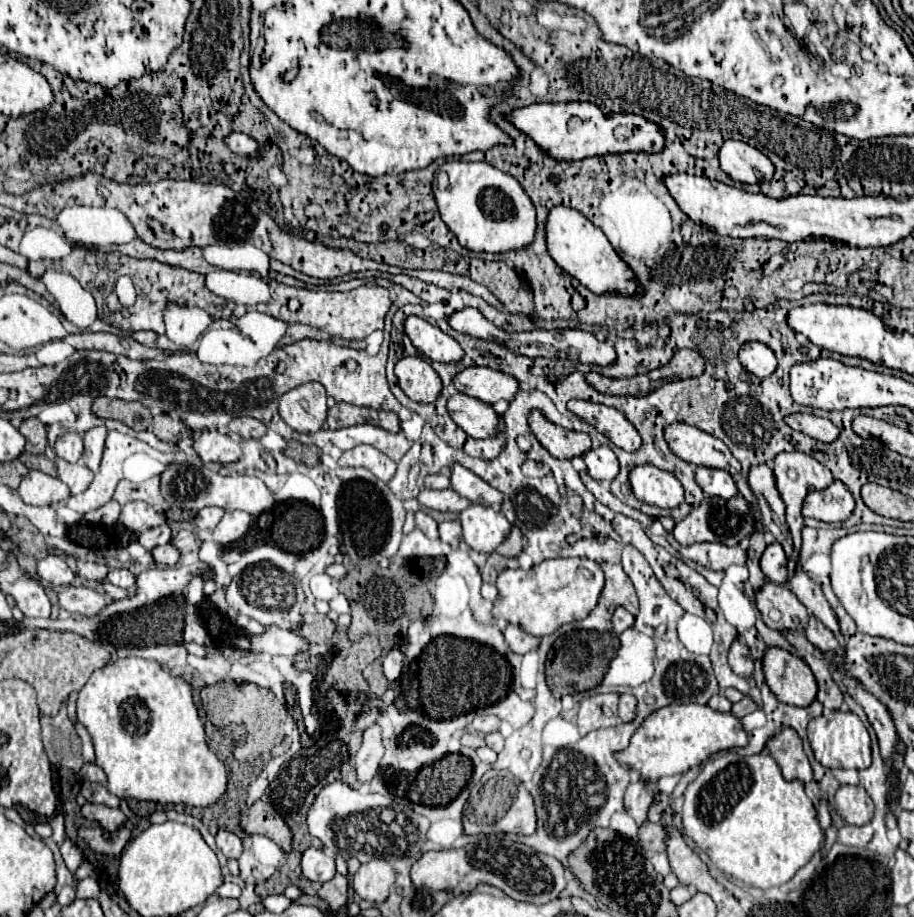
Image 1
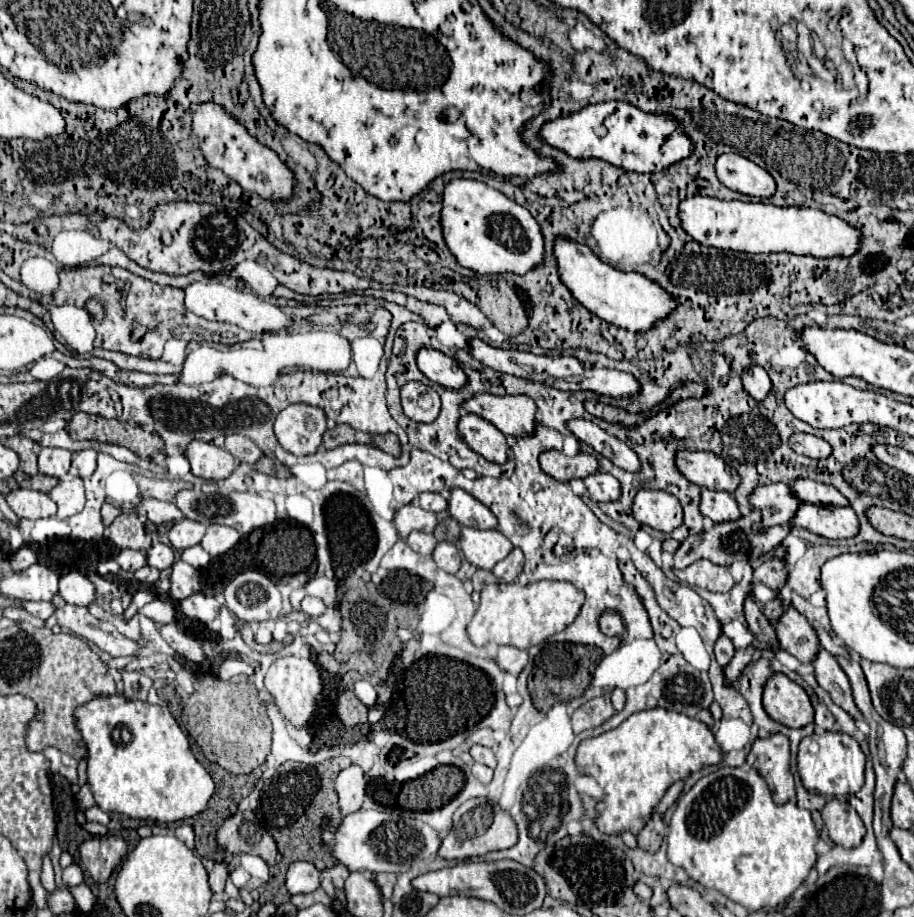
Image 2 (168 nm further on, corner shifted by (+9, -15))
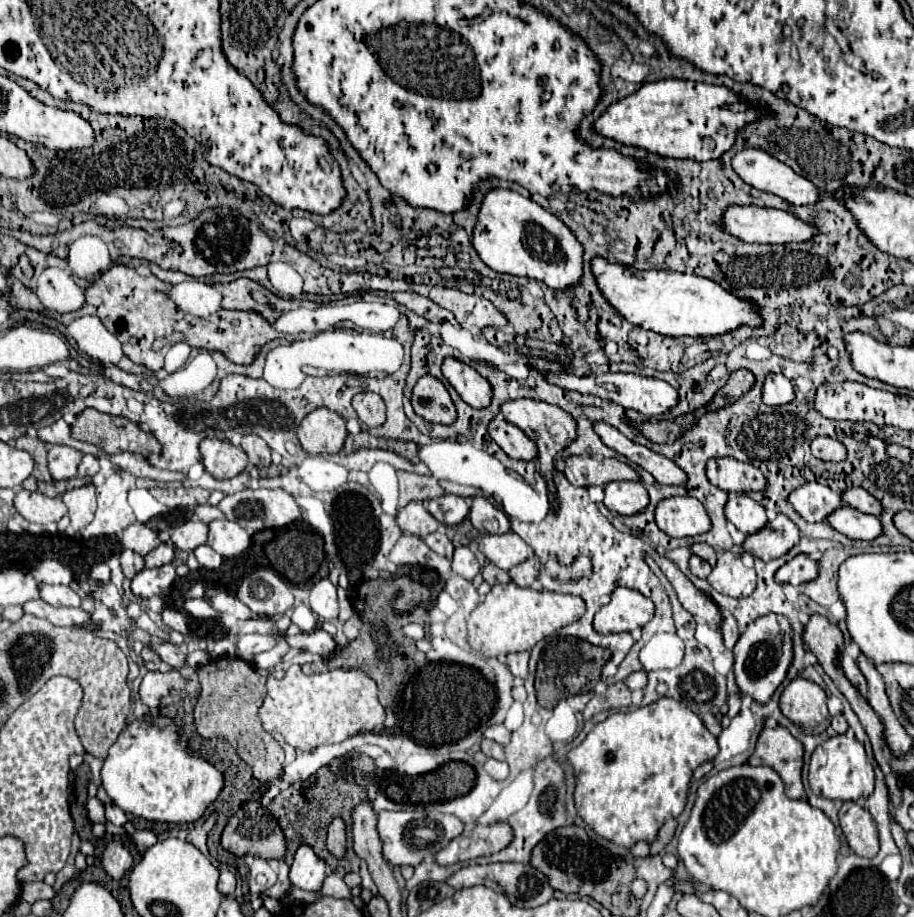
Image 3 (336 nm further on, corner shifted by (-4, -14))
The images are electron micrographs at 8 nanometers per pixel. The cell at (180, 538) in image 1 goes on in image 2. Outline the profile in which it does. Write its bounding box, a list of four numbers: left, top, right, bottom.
[144,542,174,570]

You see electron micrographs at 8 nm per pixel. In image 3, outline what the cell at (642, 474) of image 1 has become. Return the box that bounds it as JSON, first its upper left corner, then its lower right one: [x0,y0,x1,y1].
[655,495,709,537]

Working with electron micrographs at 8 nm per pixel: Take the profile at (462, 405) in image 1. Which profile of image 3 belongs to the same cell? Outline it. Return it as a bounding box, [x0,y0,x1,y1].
[487,415,537,461]

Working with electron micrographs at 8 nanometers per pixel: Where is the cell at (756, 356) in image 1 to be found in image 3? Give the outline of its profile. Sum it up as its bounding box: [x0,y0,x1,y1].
[763,373,793,405]

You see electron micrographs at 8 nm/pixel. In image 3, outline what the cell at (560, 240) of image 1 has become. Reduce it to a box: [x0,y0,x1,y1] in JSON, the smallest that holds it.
[591,257,761,337]

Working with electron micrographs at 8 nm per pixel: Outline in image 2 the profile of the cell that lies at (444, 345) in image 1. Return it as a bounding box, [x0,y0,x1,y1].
[416,348,468,390]

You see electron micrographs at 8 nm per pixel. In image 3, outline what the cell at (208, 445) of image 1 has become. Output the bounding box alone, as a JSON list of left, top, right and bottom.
[199,439,247,479]

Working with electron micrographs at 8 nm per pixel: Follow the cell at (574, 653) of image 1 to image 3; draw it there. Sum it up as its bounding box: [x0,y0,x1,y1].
[535,637,611,709]

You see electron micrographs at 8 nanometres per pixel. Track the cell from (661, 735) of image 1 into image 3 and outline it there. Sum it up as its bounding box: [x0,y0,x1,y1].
[569,697,717,847]

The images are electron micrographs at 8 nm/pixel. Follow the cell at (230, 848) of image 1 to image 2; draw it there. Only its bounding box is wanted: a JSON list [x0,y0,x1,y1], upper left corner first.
[210,862,228,894]

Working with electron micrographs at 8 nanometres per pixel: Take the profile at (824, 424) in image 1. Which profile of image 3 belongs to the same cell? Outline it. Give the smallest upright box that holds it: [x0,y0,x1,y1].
[811,437,847,461]

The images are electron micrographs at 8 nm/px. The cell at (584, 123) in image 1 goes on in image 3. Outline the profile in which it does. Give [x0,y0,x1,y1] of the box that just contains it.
[593,79,759,159]

